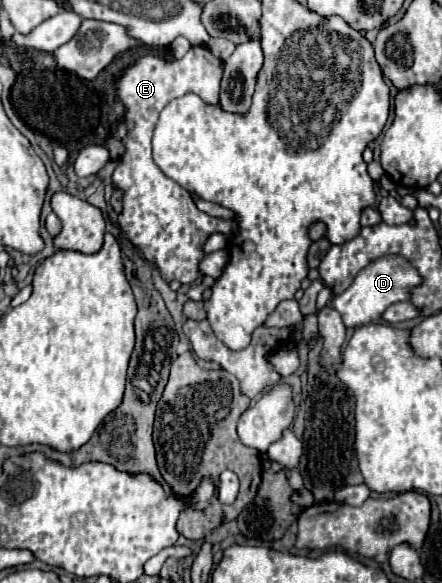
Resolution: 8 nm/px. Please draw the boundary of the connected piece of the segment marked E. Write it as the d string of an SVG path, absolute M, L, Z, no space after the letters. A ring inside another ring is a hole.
M198 45L176 61L166 61L158 55L144 55L124 67L120 77L114 81L116 95L126 107L126 121L132 121L132 131L124 137L124 155L112 175L114 187L124 191L124 211L118 217L124 235L142 251L148 261L154 261L162 277L170 281L180 281L190 285L200 277L198 263L204 257L202 245L214 233L222 233L227 238L238 231L236 219L210 217L200 211L192 195L180 187L176 181L168 179L158 165L152 161L152 129L158 121L160 111L182 93L196 93L206 105L218 103L220 79L224 71L224 61L214 57L208 47Z

